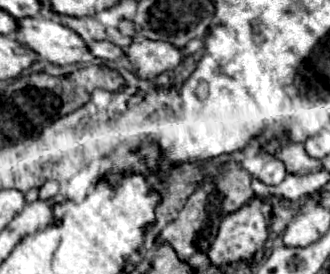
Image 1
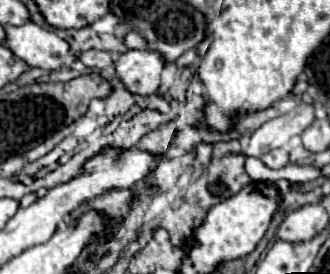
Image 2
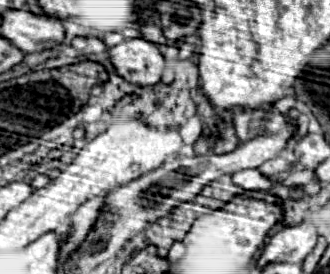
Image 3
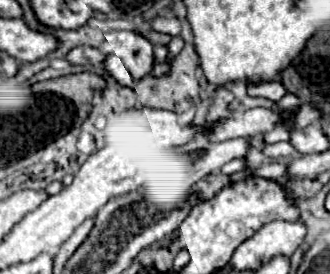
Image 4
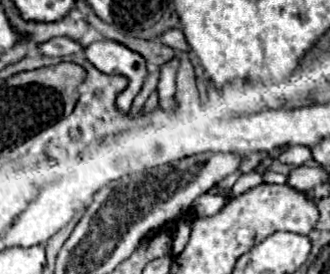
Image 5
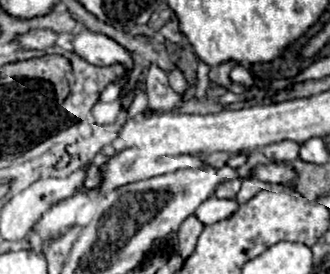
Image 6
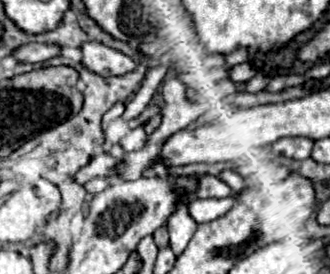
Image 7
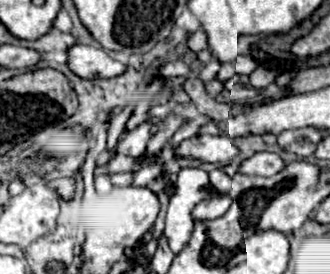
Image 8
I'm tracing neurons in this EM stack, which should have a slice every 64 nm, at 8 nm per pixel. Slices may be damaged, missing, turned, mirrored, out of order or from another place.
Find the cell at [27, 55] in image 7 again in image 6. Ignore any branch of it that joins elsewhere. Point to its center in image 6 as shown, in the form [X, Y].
[39, 39]

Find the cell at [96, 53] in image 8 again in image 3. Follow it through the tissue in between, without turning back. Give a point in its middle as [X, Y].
[138, 61]

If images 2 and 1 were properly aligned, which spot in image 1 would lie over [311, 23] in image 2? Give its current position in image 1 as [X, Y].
[298, 37]

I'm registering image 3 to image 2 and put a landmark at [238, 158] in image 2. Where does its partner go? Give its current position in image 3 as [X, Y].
[232, 170]

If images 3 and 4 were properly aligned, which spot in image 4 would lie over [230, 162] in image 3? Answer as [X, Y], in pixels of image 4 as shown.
[224, 151]

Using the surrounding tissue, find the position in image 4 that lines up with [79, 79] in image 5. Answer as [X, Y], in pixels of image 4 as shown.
[90, 88]

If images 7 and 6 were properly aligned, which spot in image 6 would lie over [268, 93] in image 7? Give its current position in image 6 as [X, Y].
[259, 94]

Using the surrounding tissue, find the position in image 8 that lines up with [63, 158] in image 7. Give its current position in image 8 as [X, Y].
[60, 162]

